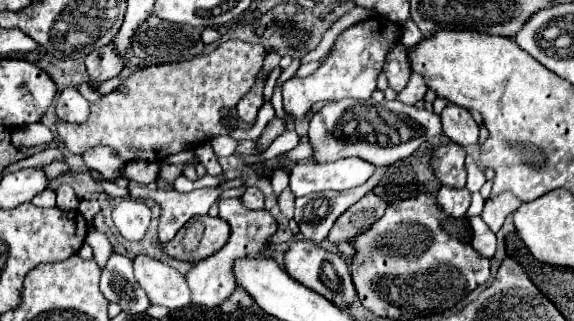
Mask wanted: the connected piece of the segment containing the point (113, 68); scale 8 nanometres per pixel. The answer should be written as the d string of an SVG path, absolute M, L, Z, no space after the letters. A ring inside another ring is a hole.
M110 42L104 48L96 48L86 56L86 68L90 74L90 86L96 86L104 80L110 80L120 74L120 70L126 66L126 60L120 58L116 52L116 44Z

